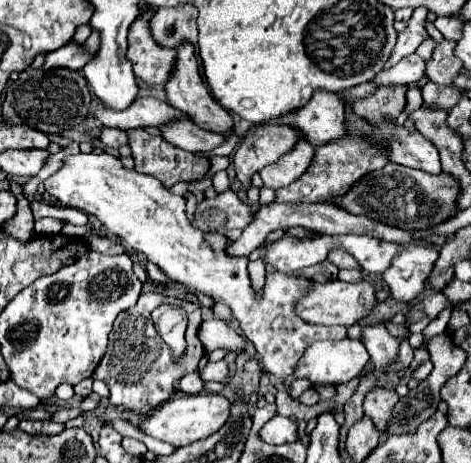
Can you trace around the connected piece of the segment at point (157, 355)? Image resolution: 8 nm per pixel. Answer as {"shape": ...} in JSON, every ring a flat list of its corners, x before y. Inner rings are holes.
{"shape":[[141,293,139,301,131,309,117,315,113,329,109,333,107,353,103,355,101,363,93,373,95,379,101,379,109,385,109,401,133,413,149,413,151,409,167,401,173,395,173,383,177,383,183,375,193,373,195,365,199,365,199,359,205,353,205,347,197,337,201,325,201,307,187,301,187,353,179,363,171,361,169,347,157,335,151,321,151,311,161,303,171,303,171,299,159,293]]}

